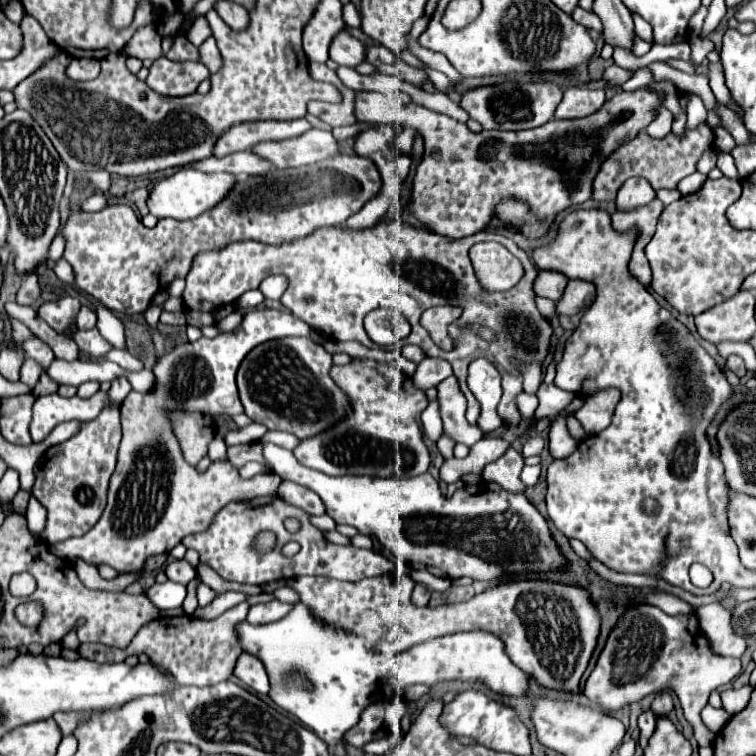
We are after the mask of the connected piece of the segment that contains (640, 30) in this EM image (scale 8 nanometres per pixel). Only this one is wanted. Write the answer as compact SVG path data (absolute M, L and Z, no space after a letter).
M634 15L634 25L636 25L636 35L648 43L654 43L654 37L652 37L652 27L650 23L642 21L638 15Z

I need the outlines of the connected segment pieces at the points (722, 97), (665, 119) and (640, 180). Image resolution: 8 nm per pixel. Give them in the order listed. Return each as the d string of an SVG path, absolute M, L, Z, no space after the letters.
M720 63L708 65L708 77L710 77L710 89L712 89L714 97L716 97L720 103L724 103L726 107L734 109L734 111L736 111L736 113L742 117L742 111L740 111L740 107L732 105L732 101L730 101L728 89L726 89L726 85L724 85L724 71L722 71L722 65L720 65Z
M660 108L656 119L648 125L647 133L654 138L663 138L671 132L672 122L672 113L667 109Z
M630 177L620 189L616 197L618 209L634 209L634 205L646 205L656 197L654 189L644 177Z

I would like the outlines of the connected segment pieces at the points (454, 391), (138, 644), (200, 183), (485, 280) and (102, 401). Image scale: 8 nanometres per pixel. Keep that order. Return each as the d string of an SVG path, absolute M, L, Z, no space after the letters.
M454 375L444 379L442 383L438 383L438 401L440 401L442 421L444 421L444 433L454 443L464 443L470 447L482 439L484 433L480 429L474 429L474 425L470 425L464 417L466 399L464 399Z
M238 603L236 607L224 611L214 621L200 621L196 617L160 617L156 621L146 623L138 635L132 639L132 643L126 649L114 649L108 645L98 643L80 643L78 655L98 661L98 663L122 663L128 655L148 655L154 665L160 665L168 669L178 685L194 685L194 687L206 687L216 685L220 681L226 681L232 675L234 661L240 657L242 647L238 645L234 627L238 621L246 619L248 603Z
M182 167L174 175L158 181L152 187L150 199L148 199L150 213L156 215L158 219L172 217L178 221L198 217L200 213L204 213L206 209L212 209L218 201L222 201L222 197L226 197L226 191L232 189L234 181L236 181L236 177L230 173L202 173L202 171L196 171L190 167Z
M476 243L469 251L476 277L484 291L506 291L522 278L523 267L500 243Z
M102 391L94 393L88 399L80 399L78 395L60 397L58 393L42 395L34 403L34 419L30 425L32 441L34 443L44 441L58 423L70 419L80 419L80 421L96 419L104 407L106 407L106 395Z

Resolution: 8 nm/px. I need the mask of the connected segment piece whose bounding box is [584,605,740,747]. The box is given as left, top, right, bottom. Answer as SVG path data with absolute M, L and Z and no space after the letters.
M638 605L626 611L626 615L610 633L596 669L586 681L584 695L588 697L590 705L598 705L606 711L616 711L624 705L644 699L646 695L654 695L662 689L674 689L686 719L694 727L698 745L710 747L710 741L714 741L716 735L704 727L700 711L708 703L710 693L730 683L738 673L740 659L714 655L698 627L696 615L670 617L658 607Z

